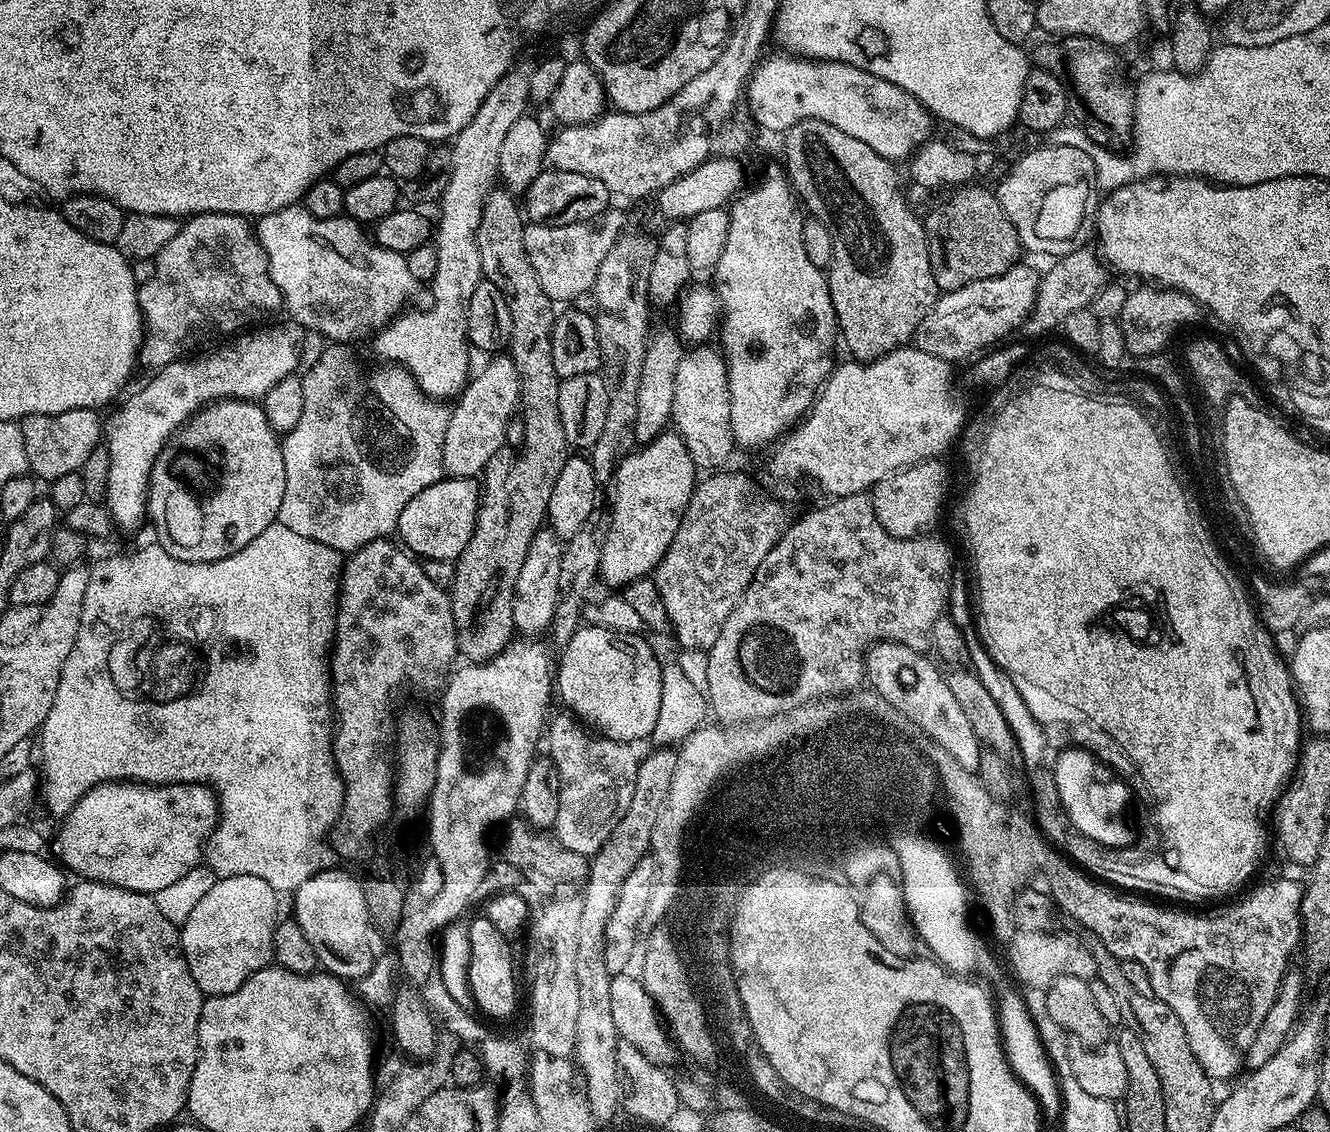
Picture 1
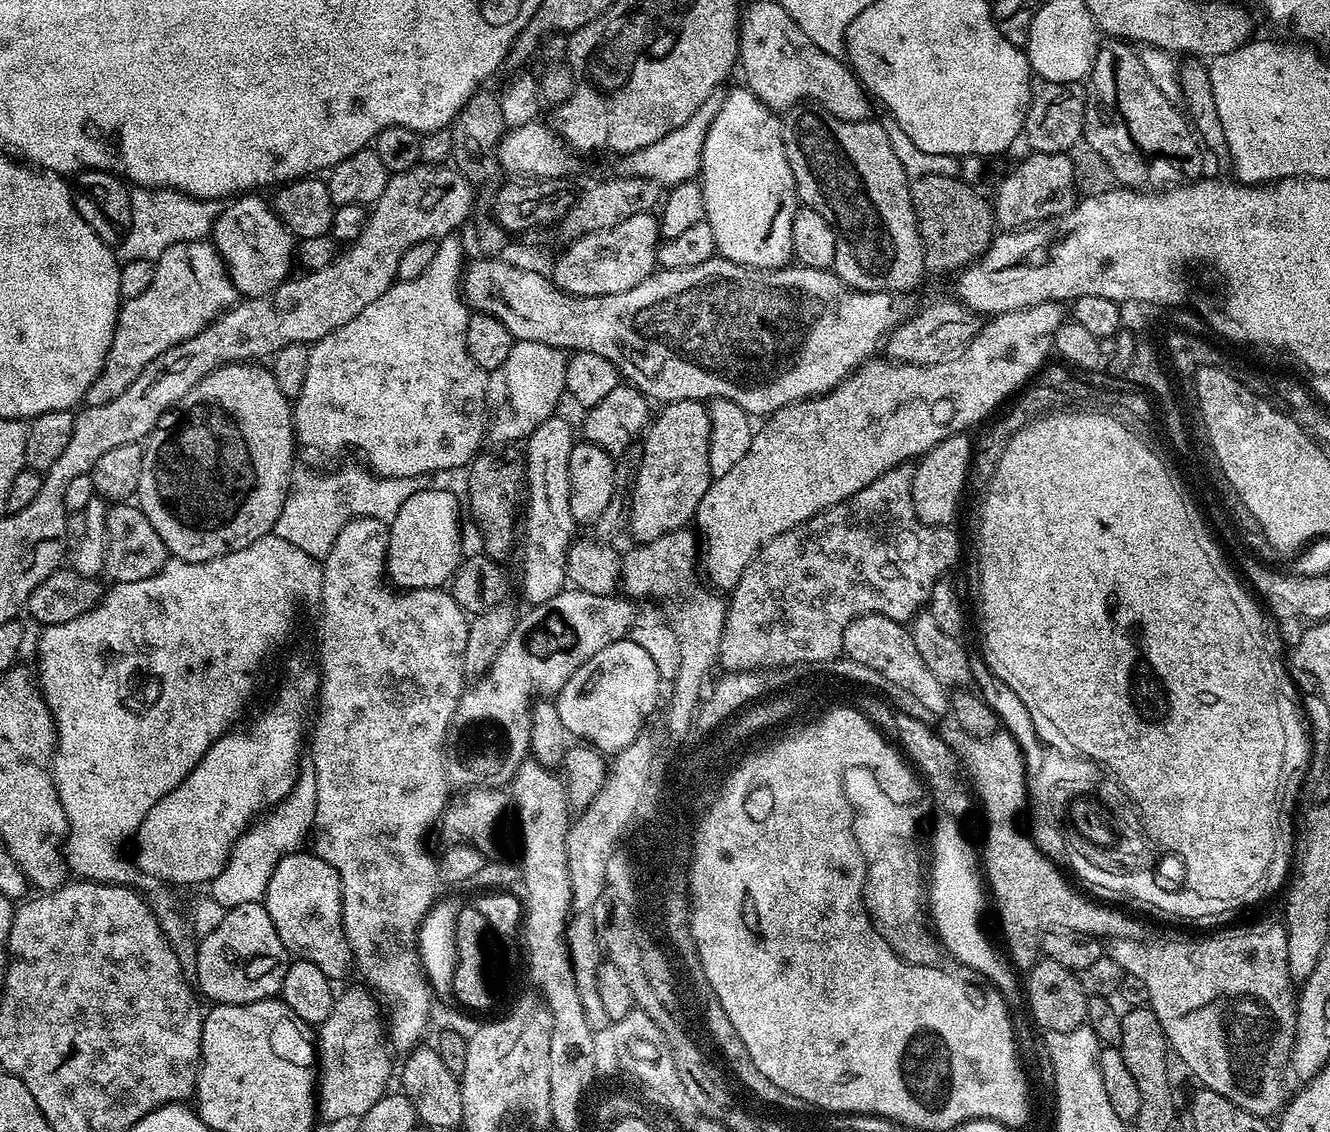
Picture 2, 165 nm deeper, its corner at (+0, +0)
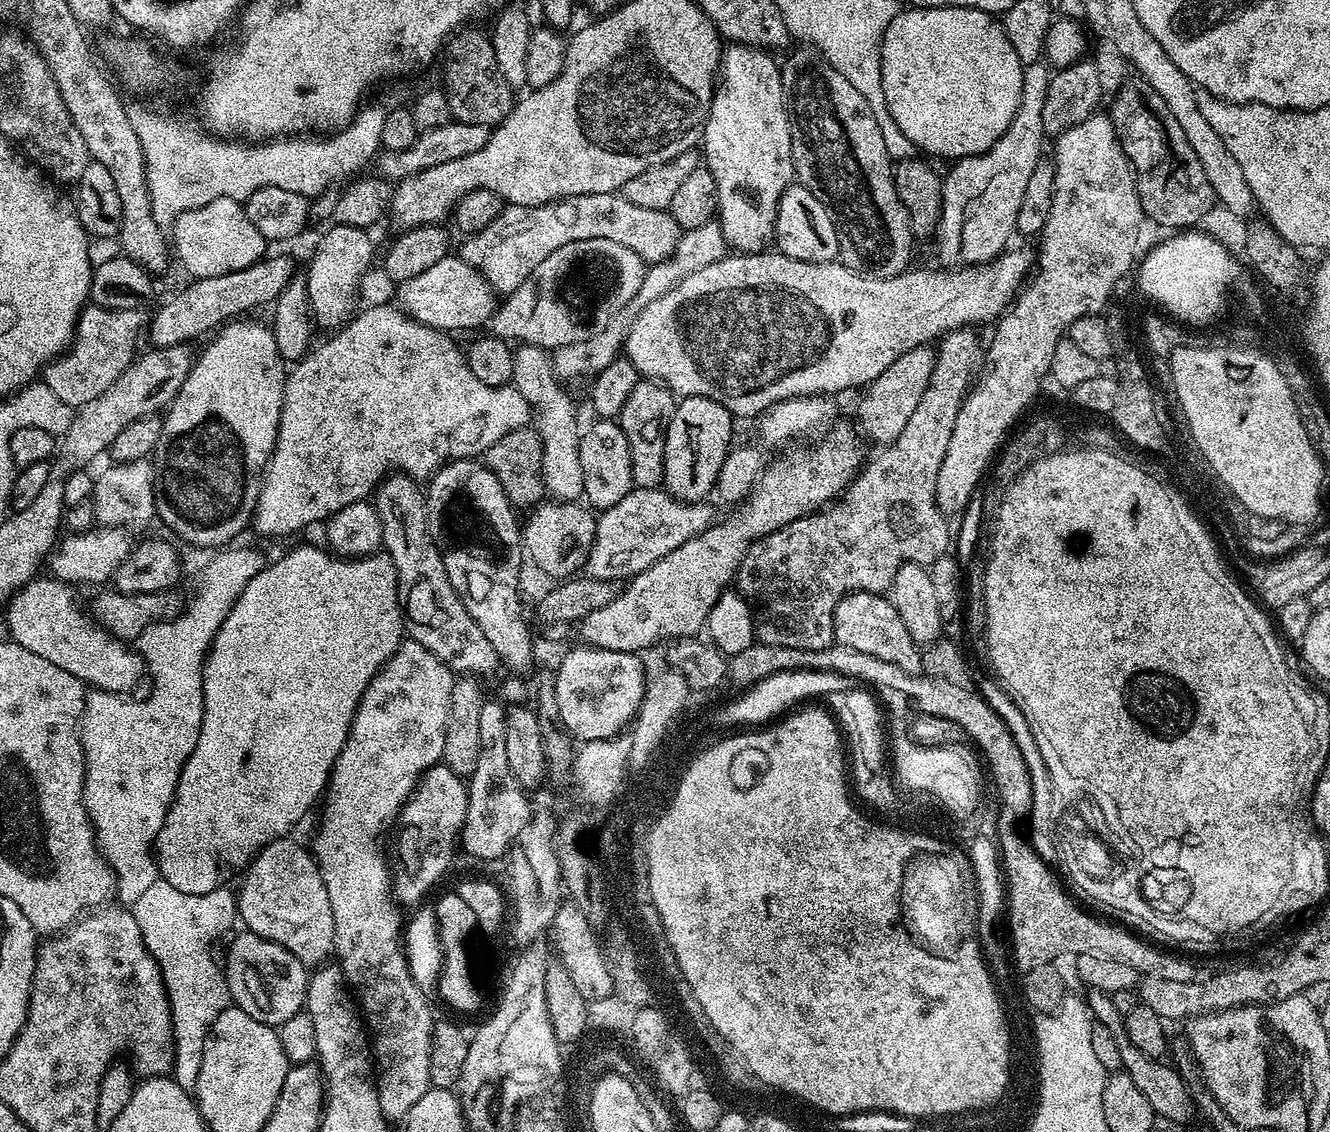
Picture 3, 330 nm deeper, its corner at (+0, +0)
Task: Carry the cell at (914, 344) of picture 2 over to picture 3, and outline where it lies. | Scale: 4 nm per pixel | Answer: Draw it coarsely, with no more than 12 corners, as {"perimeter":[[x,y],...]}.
{"perimeter":[[915,348],[867,385],[859,431],[892,444],[922,402],[936,353]]}

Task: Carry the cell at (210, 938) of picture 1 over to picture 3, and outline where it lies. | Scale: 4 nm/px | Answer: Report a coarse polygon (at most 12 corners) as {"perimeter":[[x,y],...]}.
{"perimeter":[[247,930],[228,948],[232,1004],[279,1026],[308,998],[309,969]]}

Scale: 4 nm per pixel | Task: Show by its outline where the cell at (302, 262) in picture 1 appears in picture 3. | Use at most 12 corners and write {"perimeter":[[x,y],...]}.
{"perimeter":[[241,201],[183,212],[170,235],[197,280],[266,255]]}

